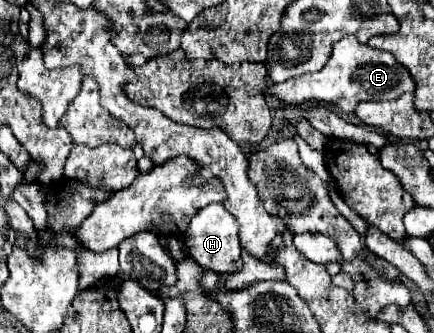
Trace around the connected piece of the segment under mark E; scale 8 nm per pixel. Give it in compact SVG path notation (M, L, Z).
M349 35L333 45L333 53L321 71L293 77L281 85L273 85L271 95L275 95L287 105L331 101L343 113L351 113L361 101L385 101L385 99L393 101L403 93L413 93L413 91L415 91L415 81L409 69L405 69L405 65L397 63L397 59L389 51L371 49L369 45L361 45L357 37Z

